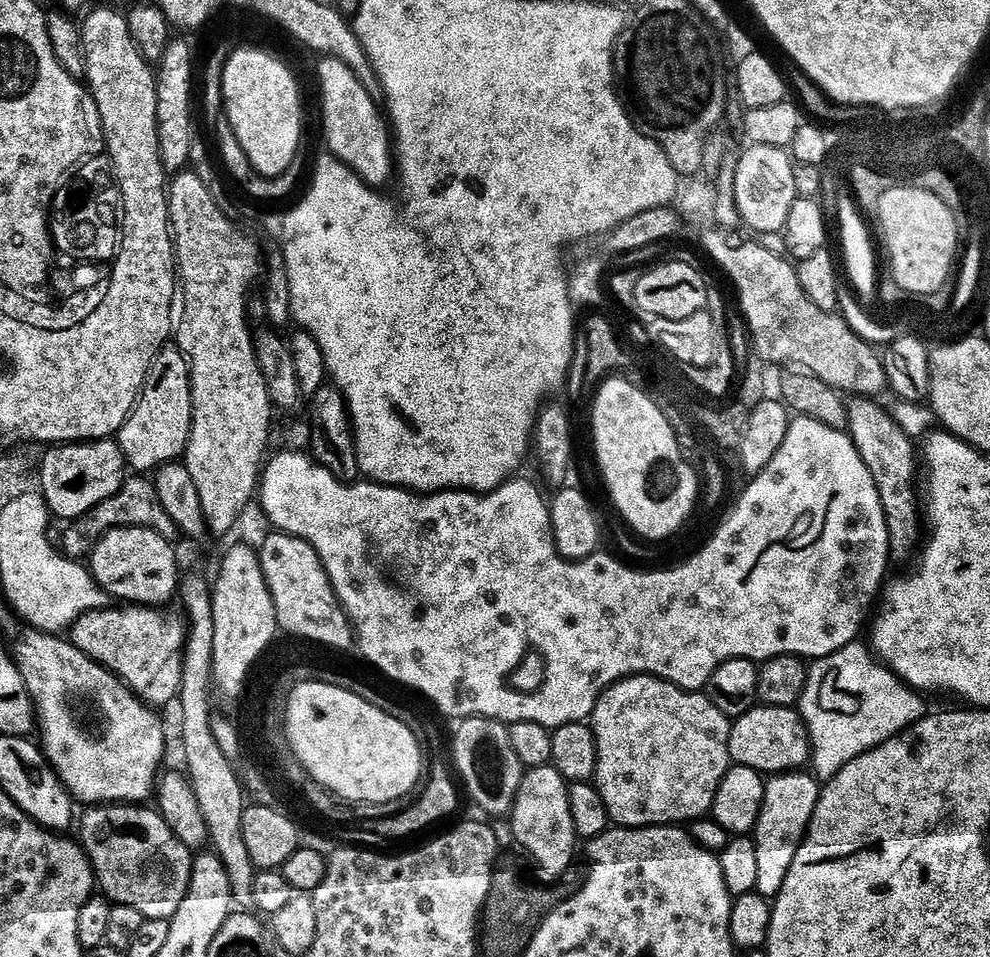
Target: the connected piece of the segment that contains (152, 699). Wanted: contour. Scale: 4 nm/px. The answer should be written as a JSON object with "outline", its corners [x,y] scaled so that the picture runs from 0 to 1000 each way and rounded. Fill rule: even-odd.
{"outline":[[[110,633],[80,644],[71,656],[76,677],[114,702],[145,736],[158,742],[181,728],[186,699],[187,649],[166,638],[170,637],[158,633]]]}

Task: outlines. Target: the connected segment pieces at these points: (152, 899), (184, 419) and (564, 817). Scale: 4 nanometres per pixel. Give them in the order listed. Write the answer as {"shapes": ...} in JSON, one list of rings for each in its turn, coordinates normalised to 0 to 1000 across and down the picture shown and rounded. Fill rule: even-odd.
{"shapes":[[[[103,840],[89,842],[84,845],[85,854],[80,854],[80,881],[85,891],[93,901],[93,909],[97,912],[100,931],[114,946],[122,945],[125,949],[134,949],[138,958],[147,961],[173,962],[174,956],[181,954],[186,947],[186,935],[190,933],[190,917],[194,913],[195,896],[190,894],[191,883],[185,882],[177,871],[169,857],[157,843],[130,842],[127,840]]],[[[149,388],[143,401],[149,405],[142,408],[141,419],[132,427],[132,437],[120,444],[119,463],[130,490],[138,489],[138,494],[154,495],[165,485],[181,482],[189,470],[190,454],[186,446],[192,439],[192,422],[187,406],[185,410],[174,397],[158,397],[157,388]],[[148,439],[154,442],[151,447]]],[[[551,800],[548,803],[534,803],[528,808],[530,811],[523,815],[520,824],[521,837],[517,840],[517,874],[541,898],[541,903],[554,915],[566,915],[578,903],[578,893],[582,890],[584,875],[576,855],[574,838],[575,816],[564,809],[561,803]]]]}

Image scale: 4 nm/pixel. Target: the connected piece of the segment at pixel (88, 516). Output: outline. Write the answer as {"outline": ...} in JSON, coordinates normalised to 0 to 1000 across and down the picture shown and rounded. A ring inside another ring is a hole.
{"outline":[[[128,498],[124,508],[106,525],[101,525],[99,529],[93,530],[87,537],[70,544],[69,552],[71,552],[71,568],[73,572],[90,572],[111,553],[117,552],[154,553],[169,566],[173,568],[178,566],[177,563],[182,560],[181,552],[176,543],[164,532],[163,526],[160,525],[157,507],[148,498],[134,498]]]}

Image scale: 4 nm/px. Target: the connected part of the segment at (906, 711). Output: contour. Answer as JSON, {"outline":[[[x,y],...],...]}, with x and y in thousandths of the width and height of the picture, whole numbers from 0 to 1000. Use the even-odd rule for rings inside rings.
{"outline":[[[876,672],[856,673],[842,683],[827,687],[816,699],[816,716],[806,737],[812,758],[816,761],[816,772],[820,780],[818,803],[825,807],[823,810],[829,816],[839,815],[864,790],[870,790],[872,786],[886,782],[891,775],[914,765],[920,757],[933,751],[933,731],[934,728],[930,724],[924,719],[918,719],[896,694],[886,689]]]}

